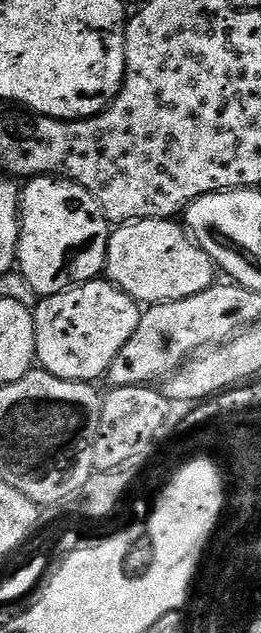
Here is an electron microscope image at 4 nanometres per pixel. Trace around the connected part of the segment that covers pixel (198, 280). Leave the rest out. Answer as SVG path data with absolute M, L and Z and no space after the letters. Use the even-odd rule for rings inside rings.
M143 218L139 222L125 222L112 229L107 245L106 281L112 282L116 288L126 292L140 304L176 302L189 296L197 296L216 285L215 274L217 275L215 263L178 221L169 218Z

